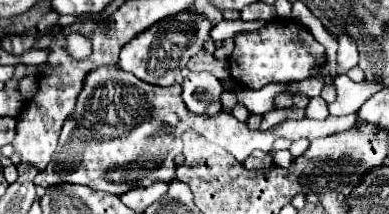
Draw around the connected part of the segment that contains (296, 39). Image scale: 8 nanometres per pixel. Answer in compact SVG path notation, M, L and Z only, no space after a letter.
M274 19L256 31L236 35L236 47L228 59L234 81L248 89L262 89L268 83L294 83L308 79L312 69L326 63L324 47L314 39L310 29L294 19Z

